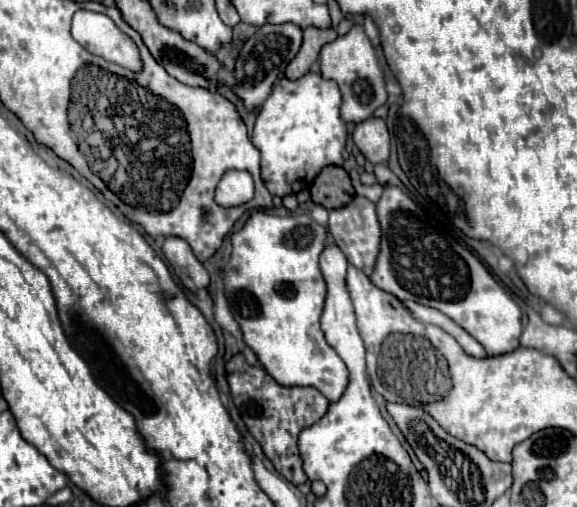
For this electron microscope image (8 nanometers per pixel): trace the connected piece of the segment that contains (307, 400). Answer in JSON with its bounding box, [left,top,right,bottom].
[225,353,329,485]

